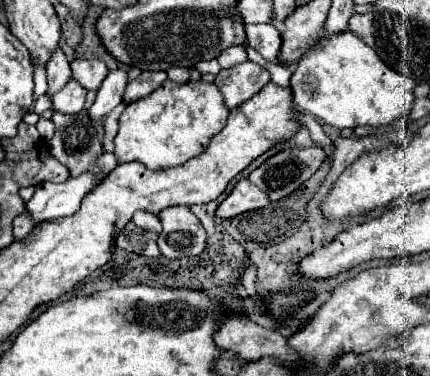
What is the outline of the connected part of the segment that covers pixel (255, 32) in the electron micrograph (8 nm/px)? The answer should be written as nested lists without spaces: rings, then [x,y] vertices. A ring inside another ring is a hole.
[[[246,23],[246,45],[256,49],[266,61],[278,63],[280,51],[280,31],[266,23]]]

